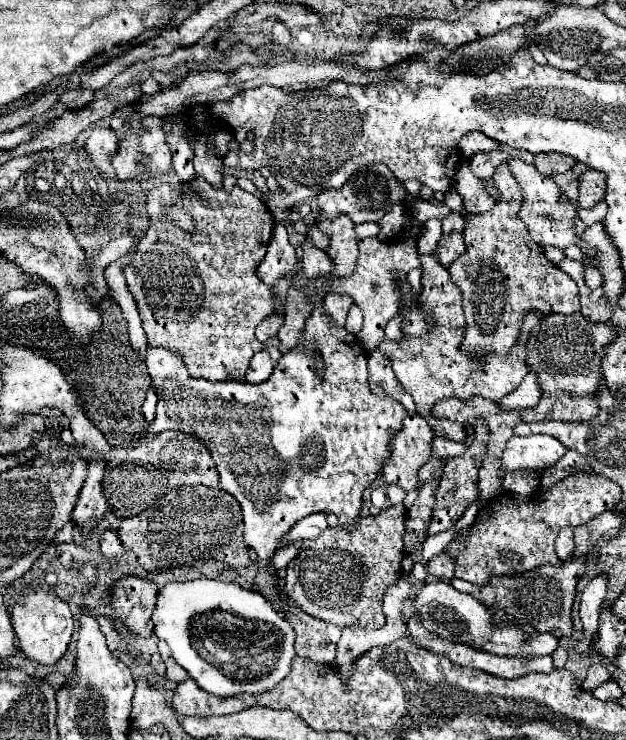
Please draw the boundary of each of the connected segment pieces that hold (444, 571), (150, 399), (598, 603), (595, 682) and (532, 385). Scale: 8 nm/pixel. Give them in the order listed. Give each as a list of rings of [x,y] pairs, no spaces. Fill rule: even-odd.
[[[438,555],[432,561],[428,561],[428,573],[432,577],[438,577],[442,581],[450,581],[454,577],[454,561],[448,559],[446,555]]]
[[[152,387],[150,393],[148,393],[148,397],[146,397],[146,401],[144,401],[144,407],[142,407],[142,417],[144,417],[148,423],[152,423],[154,417],[156,417],[156,403],[158,403],[158,397],[156,397],[156,393],[154,393],[154,387]]]
[[[596,577],[588,583],[588,587],[582,593],[580,619],[582,619],[582,625],[584,625],[584,639],[586,639],[586,641],[578,643],[578,649],[582,649],[582,653],[590,647],[592,635],[598,629],[598,615],[602,611],[606,589],[608,589],[608,579],[606,577]]]
[[[594,663],[594,665],[590,665],[590,669],[588,669],[588,677],[582,681],[582,689],[592,691],[594,687],[606,683],[608,679],[610,679],[610,675],[608,675],[606,665],[602,665],[602,663]]]
[[[528,373],[524,377],[524,381],[518,385],[518,388],[512,393],[505,395],[498,401],[502,409],[526,409],[526,407],[534,407],[538,403],[540,397],[540,387],[538,387],[538,379],[534,373]]]

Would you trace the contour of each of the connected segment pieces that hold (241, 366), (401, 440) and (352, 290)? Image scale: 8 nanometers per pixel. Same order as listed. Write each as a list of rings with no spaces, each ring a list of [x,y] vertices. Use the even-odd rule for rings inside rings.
[[[196,177],[190,183],[164,183],[156,187],[148,195],[146,209],[152,225],[138,241],[138,251],[132,263],[124,269],[124,277],[128,291],[138,303],[148,343],[152,347],[166,347],[178,353],[192,377],[202,377],[206,381],[244,381],[252,355],[264,349],[264,345],[256,341],[254,329],[278,311],[270,287],[256,275],[256,267],[266,255],[266,245],[274,229],[270,211],[258,197],[242,191],[240,187],[226,193],[224,189],[214,189],[202,177]],[[172,203],[192,213],[196,221],[196,231],[192,235],[160,219],[162,209]]]
[[[408,413],[402,429],[392,439],[392,457],[382,469],[386,483],[398,483],[406,491],[414,489],[418,485],[418,469],[430,459],[432,439],[434,433],[426,419],[418,413]]]
[[[376,237],[364,239],[358,243],[360,247],[360,257],[358,257],[358,265],[356,265],[356,273],[352,277],[346,279],[336,279],[330,287],[322,287],[318,289],[320,293],[348,293],[354,303],[362,309],[364,313],[364,327],[362,331],[356,335],[360,345],[370,353],[378,347],[378,341],[384,339],[384,327],[386,323],[396,315],[400,303],[400,295],[398,295],[398,273],[406,275],[408,271],[420,269],[420,259],[418,259],[418,249],[416,249],[416,239],[414,237],[402,237],[398,243],[380,243]]]

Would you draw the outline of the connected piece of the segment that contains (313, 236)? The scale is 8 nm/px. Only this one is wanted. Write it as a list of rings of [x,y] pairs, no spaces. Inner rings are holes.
[[[312,225],[312,227],[308,229],[306,237],[308,237],[308,239],[310,239],[318,249],[322,249],[322,251],[328,249],[328,235],[324,235],[316,225]]]

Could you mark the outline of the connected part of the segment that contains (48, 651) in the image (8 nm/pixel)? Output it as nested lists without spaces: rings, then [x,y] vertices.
[[[36,589],[28,593],[22,601],[14,605],[10,621],[18,637],[18,647],[24,653],[24,657],[40,665],[54,665],[66,653],[72,637],[72,629],[74,629],[74,619],[68,603],[62,601],[54,591]]]

